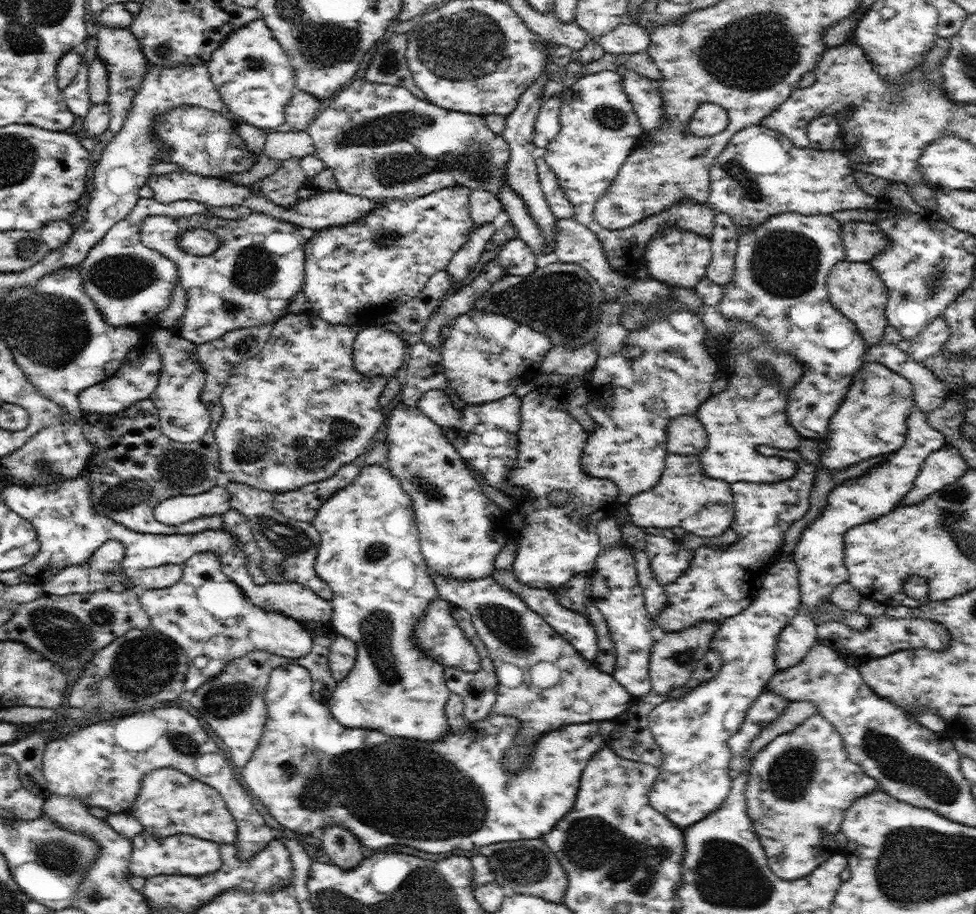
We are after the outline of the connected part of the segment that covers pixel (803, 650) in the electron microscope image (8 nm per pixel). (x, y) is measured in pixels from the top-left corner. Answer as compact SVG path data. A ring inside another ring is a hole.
M797 613L780 632L776 646L776 670L798 664L817 645L817 625L807 613Z

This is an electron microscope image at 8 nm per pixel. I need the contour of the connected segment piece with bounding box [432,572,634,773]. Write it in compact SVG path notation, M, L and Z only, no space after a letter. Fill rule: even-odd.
M433 572L437 594L454 607L470 614L477 635L484 642L498 679L497 699L493 714L512 716L521 721L512 748L506 751L501 764L516 773L530 764L532 745L538 737L568 724L610 721L623 715L634 698L610 673L598 669L598 663L583 658L548 625L540 614L531 610L518 594L507 590L492 574L477 580L445 578ZM540 662L552 662L560 669L560 680L549 688L540 688L532 680L532 668Z

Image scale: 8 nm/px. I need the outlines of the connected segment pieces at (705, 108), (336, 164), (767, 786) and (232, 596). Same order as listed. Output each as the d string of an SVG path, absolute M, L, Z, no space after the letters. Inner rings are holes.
M708 102L694 112L689 130L698 137L712 136L723 132L728 122L727 113L719 104Z
M356 79L344 89L336 93L327 103L321 106L317 118L308 126L307 134L311 137L315 151L314 155L322 160L325 169L330 170L337 180L338 188L351 195L366 197L374 201L382 202L388 198L400 198L400 200L412 200L426 196L444 187L464 185L472 189L486 189L500 198L502 183L506 181L505 167L510 159L510 146L501 134L494 134L486 125L485 118L474 114L465 114L454 110L445 110L428 102L417 91L411 92L403 86L392 86L382 83L368 82L366 79Z
M816 714L794 730L778 734L778 737L770 741L770 744L750 761L750 774L745 790L748 816L762 843L768 866L778 878L798 880L827 862L832 853L839 851L836 834L841 831L846 809L849 809L856 799L879 788L878 782L870 778L862 766L848 758L842 737L828 720Z
M202 551L190 556L182 565L183 575L179 582L169 588L142 590L139 600L151 619L152 628L176 642L189 659L185 690L195 692L202 683L218 675L228 661L254 650L264 650L292 661L311 652L314 642L304 623L278 612L265 612L254 605L242 588L226 577L218 553ZM198 656L208 658L204 668L194 665Z

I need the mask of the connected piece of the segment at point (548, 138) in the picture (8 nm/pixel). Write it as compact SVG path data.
M554 94L548 101L542 103L533 131L533 142L538 148L548 146L560 133L561 96L562 94Z

